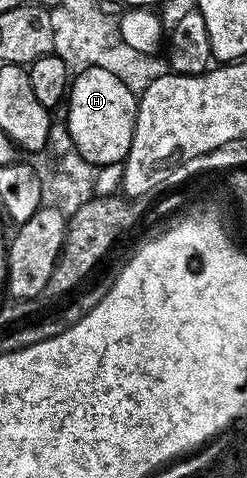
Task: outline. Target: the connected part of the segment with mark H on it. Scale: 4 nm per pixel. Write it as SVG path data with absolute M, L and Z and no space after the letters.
M87 68L78 73L69 85L69 95L65 100L67 108L67 132L71 135L74 151L79 153L81 158L85 158L96 166L109 163L117 163L127 159L129 146L133 142L133 130L135 129L135 119L139 102L137 94L117 78L117 74L109 74L109 70L100 68Z

